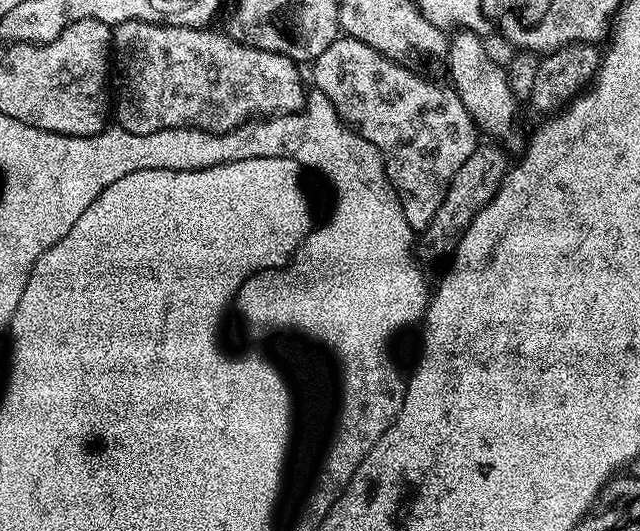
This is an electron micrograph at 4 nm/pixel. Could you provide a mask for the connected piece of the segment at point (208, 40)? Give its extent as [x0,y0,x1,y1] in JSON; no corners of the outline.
[110,23,306,135]

